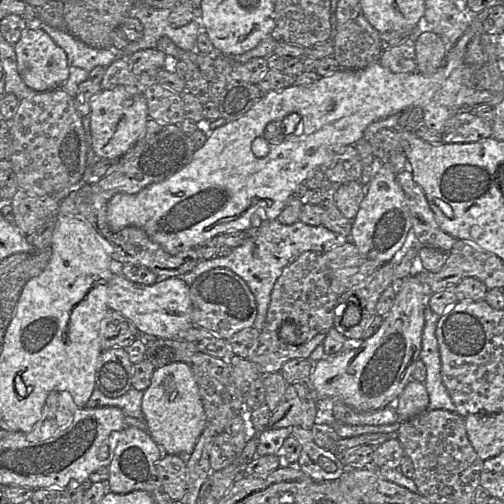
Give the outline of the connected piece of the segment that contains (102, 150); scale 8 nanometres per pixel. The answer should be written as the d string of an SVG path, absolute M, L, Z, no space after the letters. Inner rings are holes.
M123 85L102 90L91 100L90 110L91 149L99 159L120 159L144 135L150 119L144 95Z

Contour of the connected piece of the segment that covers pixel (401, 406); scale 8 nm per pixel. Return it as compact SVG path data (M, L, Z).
M412 379L394 403L400 422L407 421L428 410L428 405L429 396L424 383Z

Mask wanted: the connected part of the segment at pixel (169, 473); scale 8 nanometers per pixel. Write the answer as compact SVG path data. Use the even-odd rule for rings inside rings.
M165 454L156 462L156 473L161 483L161 491L171 500L180 499L186 489L187 467L183 457Z

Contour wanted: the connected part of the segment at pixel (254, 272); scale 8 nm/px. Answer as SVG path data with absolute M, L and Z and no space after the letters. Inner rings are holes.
M277 219L263 220L258 226L252 226L246 231L245 241L240 246L233 248L228 256L215 256L200 260L191 271L180 277L190 286L200 275L211 269L218 267L230 269L241 277L251 290L257 304L257 315L253 326L261 331L266 320L274 284L283 269L304 252L325 253L343 245L347 240L346 236L335 233L323 225L312 226L300 220L291 225L284 225Z

